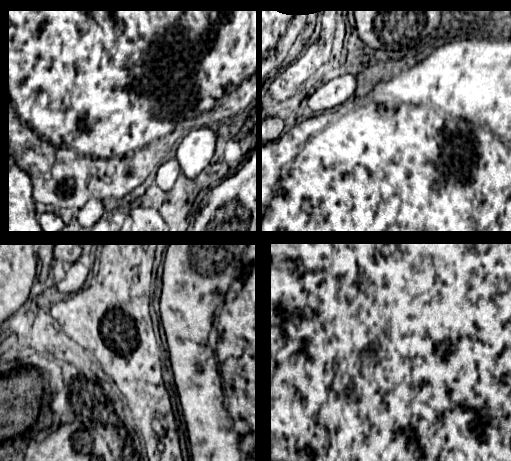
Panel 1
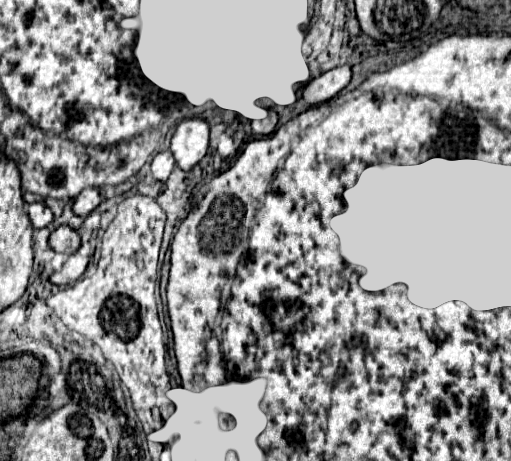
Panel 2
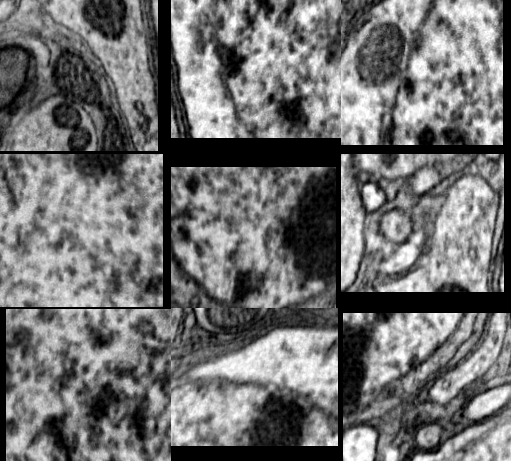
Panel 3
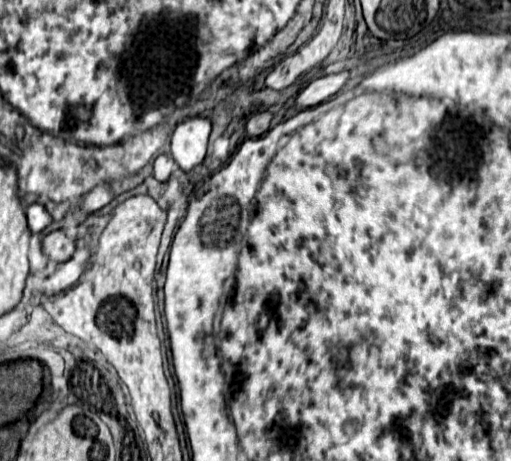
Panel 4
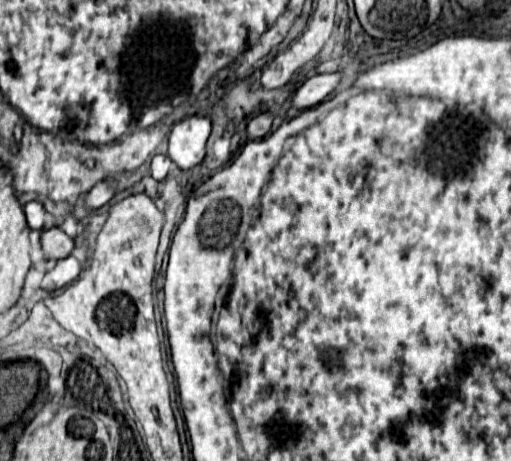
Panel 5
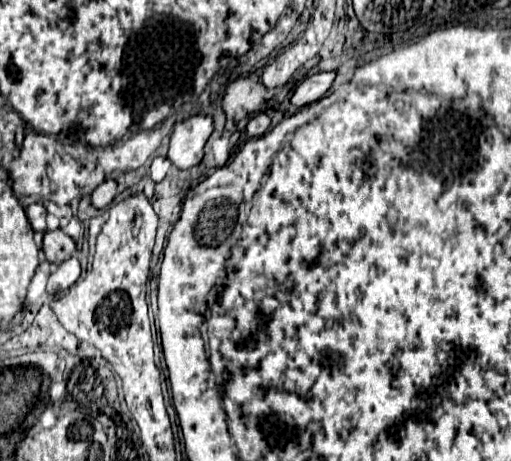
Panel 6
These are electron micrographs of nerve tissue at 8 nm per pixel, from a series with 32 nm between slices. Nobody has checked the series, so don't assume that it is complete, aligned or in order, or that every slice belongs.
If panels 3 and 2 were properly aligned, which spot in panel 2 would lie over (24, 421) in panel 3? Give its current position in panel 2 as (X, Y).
(366, 422)

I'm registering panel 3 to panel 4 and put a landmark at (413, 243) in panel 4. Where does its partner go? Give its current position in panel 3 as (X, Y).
(60, 236)

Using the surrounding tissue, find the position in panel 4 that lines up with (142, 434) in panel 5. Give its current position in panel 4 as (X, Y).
(143, 439)

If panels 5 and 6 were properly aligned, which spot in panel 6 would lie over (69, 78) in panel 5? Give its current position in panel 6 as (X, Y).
(70, 81)

